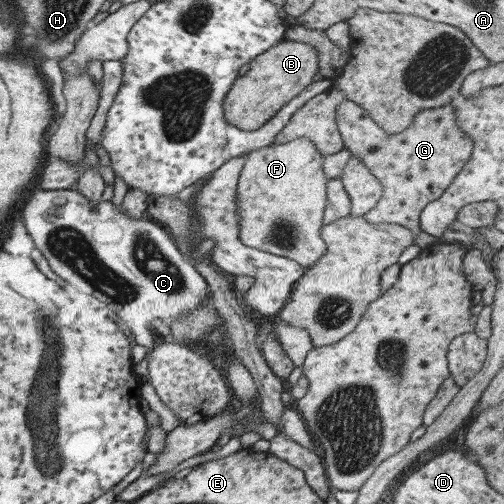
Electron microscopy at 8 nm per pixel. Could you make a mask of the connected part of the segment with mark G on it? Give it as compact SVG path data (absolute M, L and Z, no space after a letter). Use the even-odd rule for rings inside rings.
M350 99L337 108L337 127L344 148L369 168L382 184L384 192L373 210L363 217L368 223L404 225L417 234L422 232L419 218L422 210L443 194L454 177L462 170L473 151L473 140L461 131L451 105L423 108L402 132L390 134Z

